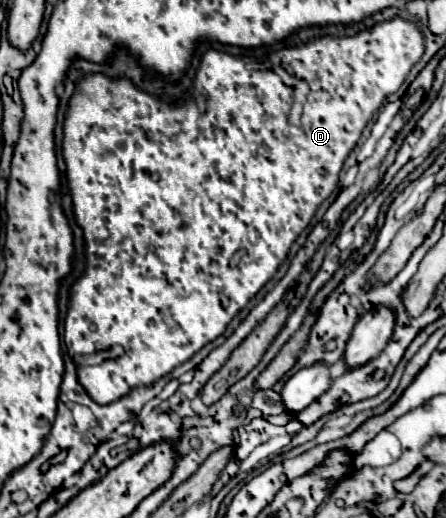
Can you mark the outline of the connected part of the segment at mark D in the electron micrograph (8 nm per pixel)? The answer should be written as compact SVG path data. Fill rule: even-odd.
M400 17L378 23L372 31L362 31L354 37L344 37L344 39L322 37L302 47L282 49L274 53L274 55L280 55L280 61L286 61L288 73L306 81L312 89L312 93L308 95L308 101L304 103L300 125L288 123L290 101L292 101L290 87L286 87L274 71L270 69L248 71L244 57L232 57L214 49L206 51L206 55L202 57L202 63L194 79L196 81L194 93L182 107L166 105L158 101L156 97L138 91L136 87L132 87L128 79L112 81L104 75L88 75L80 79L78 91L70 99L70 107L64 119L62 155L68 167L66 179L68 179L68 187L70 187L72 201L74 201L76 221L84 229L84 237L86 237L86 261L88 263L86 263L86 273L72 287L70 309L68 309L66 323L64 323L64 343L68 347L68 353L72 357L78 357L74 359L78 365L78 381L84 385L84 389L96 403L100 405L112 403L134 387L150 385L158 381L160 377L170 373L174 367L188 361L206 343L214 341L218 335L224 333L232 317L274 277L280 263L286 259L290 245L308 227L318 205L336 189L338 173L344 165L344 159L358 143L366 123L372 119L374 111L382 105L382 101L388 95L398 91L408 71L422 57L422 53L424 53L424 37L420 29L414 23L400 19ZM174 123L180 123L180 127L174 129Z

